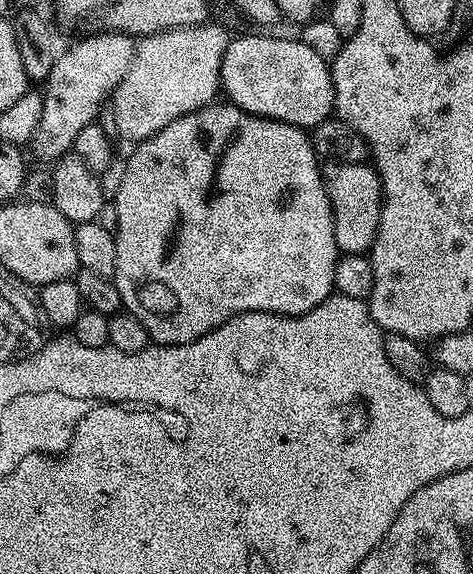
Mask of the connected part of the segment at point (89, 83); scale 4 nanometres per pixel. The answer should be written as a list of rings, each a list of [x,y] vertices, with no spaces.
[[[103,31],[93,37],[84,37],[65,48],[54,63],[47,81],[43,82],[42,119],[34,131],[30,145],[44,157],[59,159],[69,152],[82,132],[82,127],[93,124],[101,109],[122,83],[132,62],[133,38],[126,33]]]

